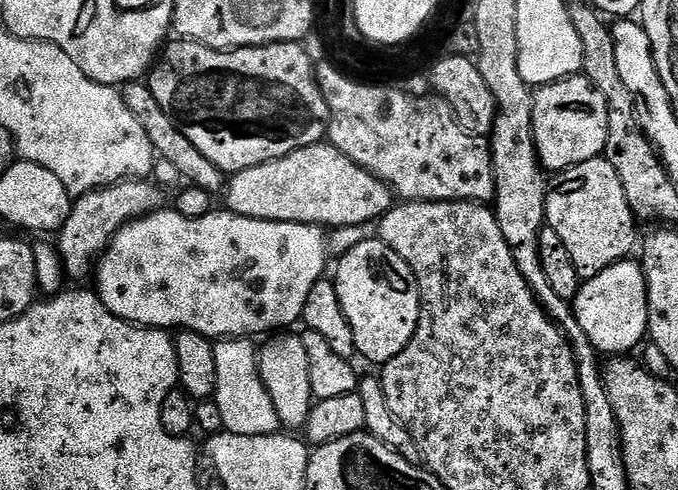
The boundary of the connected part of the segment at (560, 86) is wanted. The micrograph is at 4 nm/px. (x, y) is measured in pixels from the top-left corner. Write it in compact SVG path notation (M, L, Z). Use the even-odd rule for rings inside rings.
M583 74L536 88L532 98L532 125L536 153L549 173L559 174L566 168L604 156L608 137L606 102Z

